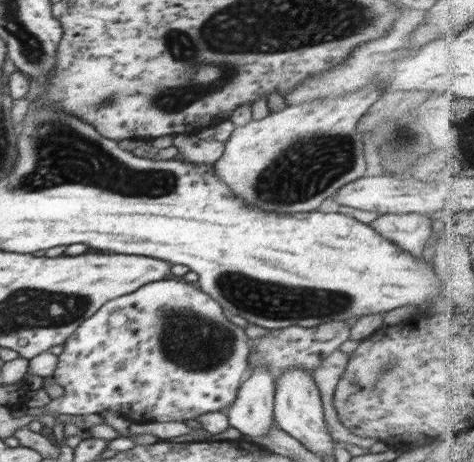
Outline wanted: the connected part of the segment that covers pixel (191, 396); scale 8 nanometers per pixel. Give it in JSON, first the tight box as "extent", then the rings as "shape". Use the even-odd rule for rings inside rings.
{"extent":[45,277,250,422],"shape":[[[167,277],[159,281],[145,284],[137,291],[122,295],[108,301],[100,307],[89,319],[79,325],[79,328],[63,343],[63,351],[58,355],[58,362],[52,374],[55,381],[63,386],[65,393],[45,405],[48,413],[59,413],[61,415],[89,415],[90,413],[100,414],[106,409],[118,409],[125,417],[132,421],[153,421],[153,422],[181,422],[183,419],[195,419],[204,413],[219,412],[229,407],[237,397],[238,389],[245,378],[250,364],[249,338],[245,329],[238,327],[229,320],[229,314],[210,295],[201,291],[199,287],[178,279]]]}

